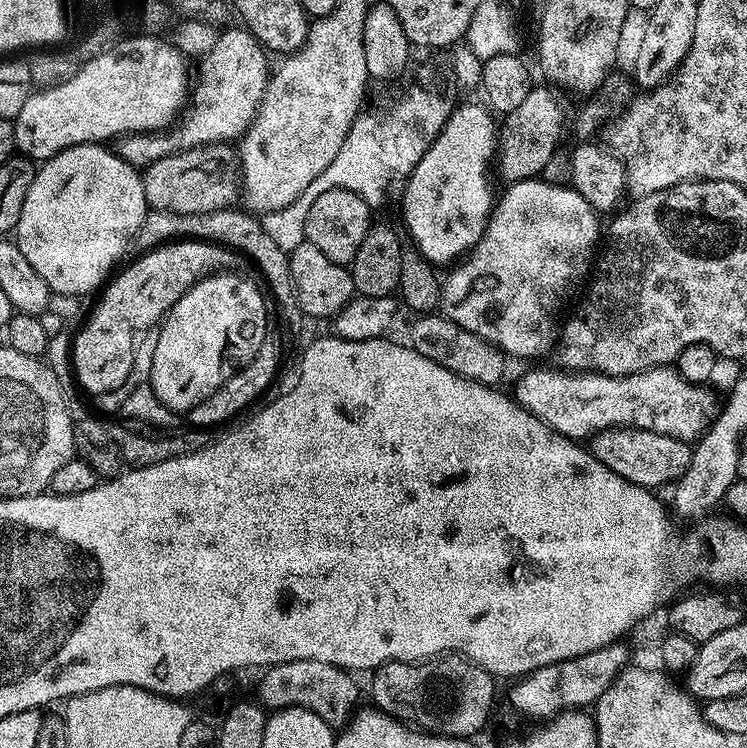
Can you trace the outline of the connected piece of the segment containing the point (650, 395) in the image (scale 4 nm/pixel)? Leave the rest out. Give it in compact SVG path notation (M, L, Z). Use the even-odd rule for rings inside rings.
M675 367L651 368L629 376L556 368L536 368L526 373L516 384L514 400L529 415L568 440L584 442L608 428L641 428L695 442L710 423L710 412L708 416L704 396L700 393L703 391L685 382Z

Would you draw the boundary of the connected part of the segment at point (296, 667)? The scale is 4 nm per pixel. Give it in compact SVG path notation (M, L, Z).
M295 660L285 664L273 664L261 676L264 677L260 680L259 699L265 709L305 708L318 714L318 718L322 718L322 722L326 722L334 730L347 728L350 717L357 711L356 699L360 692L356 689L355 682L348 677L351 675L345 669L333 664Z

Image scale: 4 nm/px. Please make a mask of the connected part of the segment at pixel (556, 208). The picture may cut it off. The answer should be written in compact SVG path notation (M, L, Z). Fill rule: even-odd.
M533 178L517 180L509 183L507 187L508 189L501 196L499 193L498 199L495 201L492 217L488 220L488 229L484 232L483 239L476 244L471 254L462 262L465 262L465 264L460 265L449 276L448 281L446 279L443 281L439 307L442 309L443 315L457 324L459 328L464 328L467 332L476 334L478 338L482 338L488 344L493 344L495 348L499 348L504 353L505 357L521 356L522 359L528 360L531 356L544 356L552 347L554 347L553 349L557 347L558 324L556 328L556 315L559 314L560 307L564 304L564 295L567 294L568 287L575 280L580 280L584 275L586 275L585 277L589 275L594 264L594 253L597 251L596 239L599 236L601 239L602 236L602 224L600 228L599 222L596 221L598 219L596 209L592 208L586 202L586 198L579 196L576 189L571 186L554 186L553 184L547 184L545 180Z

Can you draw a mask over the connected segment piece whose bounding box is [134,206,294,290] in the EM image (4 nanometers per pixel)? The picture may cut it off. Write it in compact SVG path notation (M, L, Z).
M240 206L223 208L222 210L206 210L202 214L184 214L174 210L154 208L146 214L146 218L142 218L142 226L138 226L134 244L135 247L140 247L139 251L141 253L146 253L151 252L154 248L159 248L161 244L171 244L174 240L211 240L213 244L223 244L225 248L243 254L251 263L253 260L260 267L261 274L268 279L270 287L286 288L286 290L294 289L294 274L291 273L290 262L288 261L289 253L284 252L282 246L278 246L270 238L270 234L266 234L263 219L251 211L248 212L243 212Z

